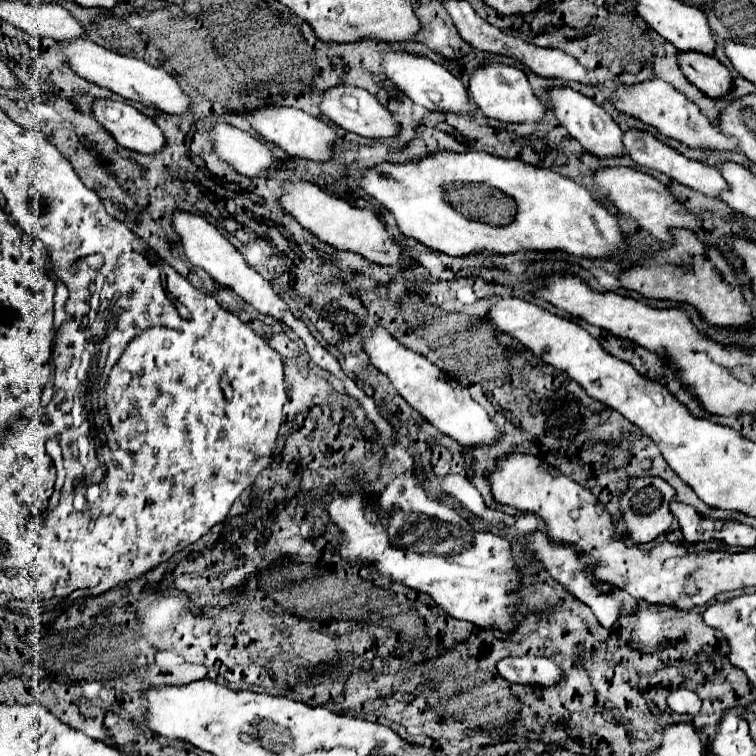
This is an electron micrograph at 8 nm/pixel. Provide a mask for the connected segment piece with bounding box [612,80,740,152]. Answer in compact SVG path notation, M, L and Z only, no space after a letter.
M652 80L652 82L638 82L638 84L632 84L632 86L618 86L612 92L612 98L618 98L614 102L616 110L642 120L644 124L656 128L662 136L674 138L688 148L702 150L702 152L712 152L712 150L740 152L736 138L720 134L720 128L716 128L716 124L710 118L706 118L702 114L702 110L692 100L688 100L684 94L680 94L668 82Z

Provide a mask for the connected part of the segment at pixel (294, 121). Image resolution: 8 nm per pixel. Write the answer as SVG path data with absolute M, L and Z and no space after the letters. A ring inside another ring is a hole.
M266 106L260 108L256 112L248 112L242 114L242 118L246 118L252 128L268 142L280 146L282 150L286 150L292 158L306 158L306 160L314 160L314 162L328 162L336 156L336 142L338 142L338 134L336 130L326 124L322 118L306 114L298 108L288 108L288 106Z

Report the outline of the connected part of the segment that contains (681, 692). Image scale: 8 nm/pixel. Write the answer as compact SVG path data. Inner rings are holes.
M678 688L668 696L668 706L676 713L695 715L700 711L702 701L692 690Z

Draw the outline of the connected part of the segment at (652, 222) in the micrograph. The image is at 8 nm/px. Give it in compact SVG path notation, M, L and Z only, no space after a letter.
M604 168L596 172L594 182L596 182L596 188L602 190L602 194L606 194L612 200L618 214L636 220L644 230L648 230L660 242L672 244L674 228L686 228L692 232L698 232L702 228L696 214L692 214L678 198L674 198L668 186L652 178L650 174L642 174L632 168Z

